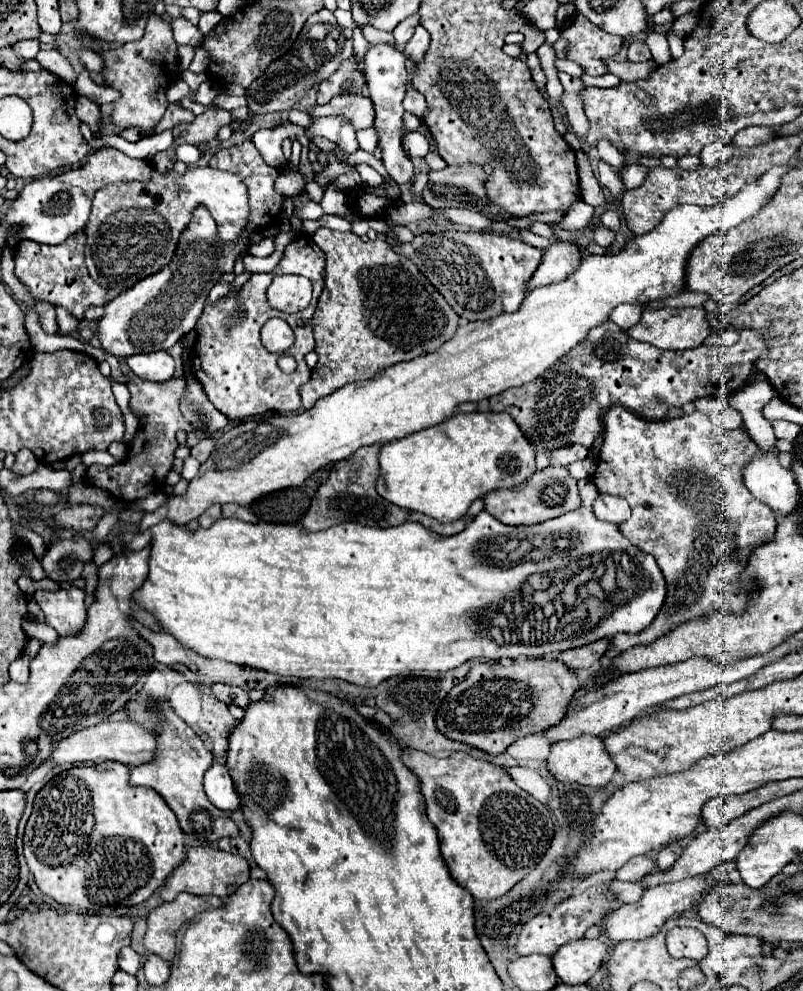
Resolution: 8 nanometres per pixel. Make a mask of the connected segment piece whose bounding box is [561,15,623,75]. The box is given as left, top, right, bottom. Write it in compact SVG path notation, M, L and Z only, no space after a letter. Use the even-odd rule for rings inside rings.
M575 15L573 23L561 29L561 37L569 41L567 59L579 63L589 75L607 73L605 61L615 57L623 45L623 37L599 29L581 15Z

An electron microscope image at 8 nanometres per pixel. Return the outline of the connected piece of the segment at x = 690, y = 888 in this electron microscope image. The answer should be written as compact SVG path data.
M703 875L687 877L687 879L675 881L675 883L663 883L663 885L649 887L637 903L621 905L613 913L609 913L609 917L603 919L603 931L613 943L639 941L639 939L651 937L653 933L657 933L663 927L663 923L667 919L679 917L681 913L691 911L699 903L699 897L707 895L707 889L709 889L709 883L707 883L707 879Z

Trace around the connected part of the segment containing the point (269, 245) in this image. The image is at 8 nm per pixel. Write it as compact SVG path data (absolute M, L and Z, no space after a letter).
M267 237L265 241L263 241L263 245L259 243L259 245L253 245L253 247L249 247L249 251L253 253L253 255L257 255L257 257L267 257L267 255L271 255L273 253L273 237Z

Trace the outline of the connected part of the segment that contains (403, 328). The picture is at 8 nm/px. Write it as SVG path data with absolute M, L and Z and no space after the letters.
M321 227L313 233L313 241L325 253L325 287L311 319L315 353L319 355L319 363L315 365L309 383L301 387L301 399L305 409L311 409L319 397L331 395L347 383L371 379L377 371L383 371L395 363L411 361L425 353L433 353L455 335L459 327L459 315L447 305L443 295L419 273L419 269L409 259L397 255L395 261L395 251L385 243L385 237L377 237L375 241L361 241L351 231L339 233Z

